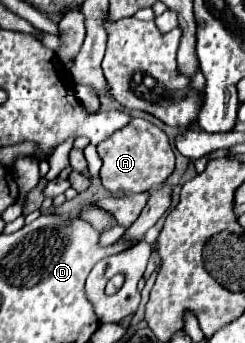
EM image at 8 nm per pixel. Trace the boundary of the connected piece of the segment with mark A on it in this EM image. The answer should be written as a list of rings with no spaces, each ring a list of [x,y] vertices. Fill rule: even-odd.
[[[132,118],[124,128],[116,130],[96,148],[102,158],[100,170],[102,186],[114,194],[116,192],[138,194],[160,188],[166,182],[166,178],[174,172],[174,152],[170,148],[168,136],[158,126],[144,118]]]

